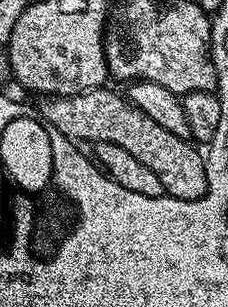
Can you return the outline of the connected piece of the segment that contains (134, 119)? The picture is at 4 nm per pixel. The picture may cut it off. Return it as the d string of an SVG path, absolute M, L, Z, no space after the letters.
M91 88L73 96L45 99L38 112L39 119L73 142L89 140L92 146L98 142L114 142L114 146L122 146L129 154L134 154L138 162L144 163L161 180L167 195L179 200L203 200L208 183L201 149L195 143L178 138L178 134L170 134L166 126L158 126L154 118L142 114L140 108L134 107L121 93L119 96L111 92L110 88Z

